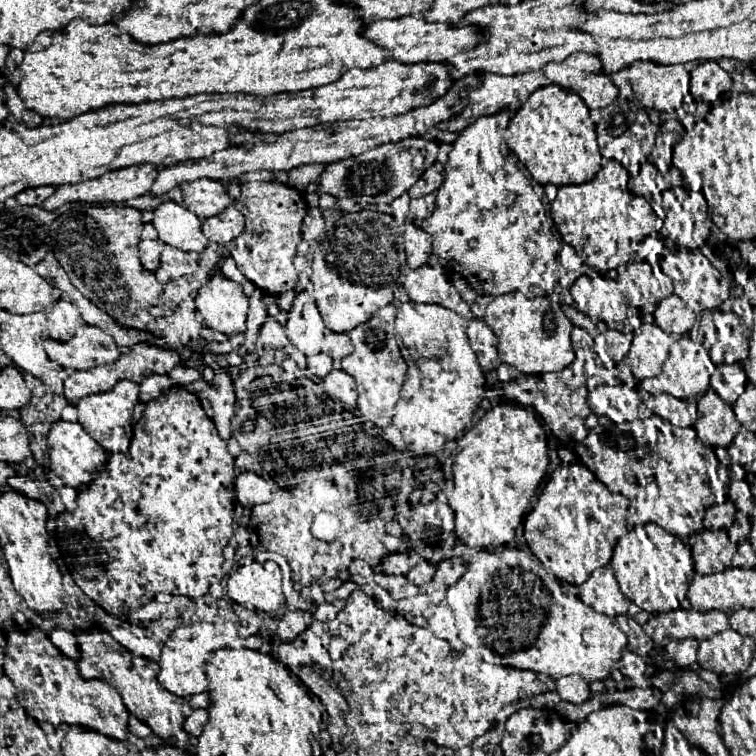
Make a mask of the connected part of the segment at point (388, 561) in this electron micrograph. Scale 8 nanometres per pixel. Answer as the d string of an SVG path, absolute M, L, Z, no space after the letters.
M393 552L393 554L387 554L381 562L381 570L383 574L387 576L405 576L407 570L409 570L409 556L407 554L401 554L401 552Z

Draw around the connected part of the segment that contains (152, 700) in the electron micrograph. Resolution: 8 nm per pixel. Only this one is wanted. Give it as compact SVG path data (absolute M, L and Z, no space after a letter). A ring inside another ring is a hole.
M107 630L81 632L81 634L77 634L77 642L79 642L79 660L77 660L79 674L85 680L101 680L101 682L107 682L109 686L115 686L115 690L119 690L129 714L135 716L141 724L149 726L155 736L167 738L167 736L175 734L183 726L187 716L193 712L193 708L189 704L185 704L181 698L177 698L175 694L171 694L159 686L159 682L157 682L159 664L157 662L123 650L109 636Z

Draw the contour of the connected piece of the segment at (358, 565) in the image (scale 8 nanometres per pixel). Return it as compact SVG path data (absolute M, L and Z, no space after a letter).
M353 560L349 566L347 566L347 572L351 574L351 576L363 576L363 578L369 578L371 574L373 574L373 570L371 570L371 566L367 566L365 562L361 562L361 560Z

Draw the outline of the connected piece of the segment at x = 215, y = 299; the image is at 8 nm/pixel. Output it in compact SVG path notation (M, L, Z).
M211 276L195 298L195 308L207 328L225 336L243 334L247 296L241 286L223 276Z

